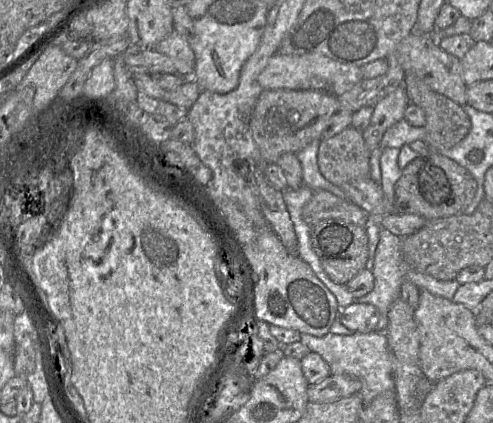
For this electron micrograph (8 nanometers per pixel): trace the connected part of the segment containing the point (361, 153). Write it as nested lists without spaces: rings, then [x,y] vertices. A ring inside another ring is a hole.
[[[349,126],[320,141],[318,167],[326,180],[340,187],[351,180],[370,177],[370,156],[363,132]]]

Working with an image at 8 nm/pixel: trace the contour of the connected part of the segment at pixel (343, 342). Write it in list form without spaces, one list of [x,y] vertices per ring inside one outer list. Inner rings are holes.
[[[385,332],[352,333],[337,335],[327,333],[323,337],[315,337],[301,333],[300,342],[310,352],[319,354],[329,365],[330,375],[344,375],[361,382],[359,391],[365,405],[386,391],[395,391],[393,378],[393,354]]]

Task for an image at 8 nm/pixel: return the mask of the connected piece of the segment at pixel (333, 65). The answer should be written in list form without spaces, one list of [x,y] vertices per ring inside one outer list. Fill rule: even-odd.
[[[276,53],[258,76],[258,82],[264,90],[318,90],[339,97],[363,80],[361,67],[335,61],[321,53],[300,56]]]

